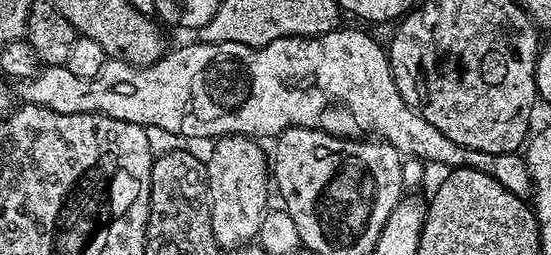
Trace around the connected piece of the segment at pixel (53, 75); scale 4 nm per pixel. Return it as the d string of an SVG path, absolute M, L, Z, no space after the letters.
M339 26L322 36L285 36L268 42L263 48L244 46L240 42L182 44L179 48L171 47L160 59L143 68L123 60L107 59L102 73L96 78L79 78L63 65L51 64L39 67L30 79L19 79L16 96L22 104L56 110L56 114L104 114L108 118L140 124L143 128L160 126L186 140L209 141L232 135L276 138L287 128L321 128L331 136L343 138L358 138L365 134L385 140L404 158L420 160L427 165L443 164L446 170L480 170L496 178L504 190L512 190L512 194L523 198L531 195L534 186L526 161L518 152L484 154L480 150L460 146L409 108L398 93L387 49L383 45L381 48L368 33L358 28Z

